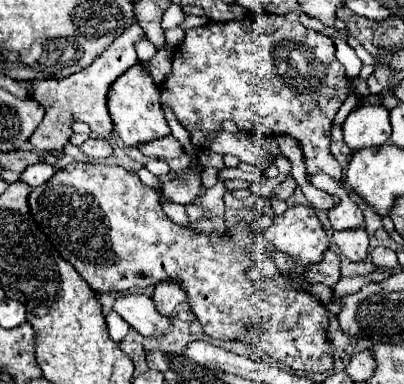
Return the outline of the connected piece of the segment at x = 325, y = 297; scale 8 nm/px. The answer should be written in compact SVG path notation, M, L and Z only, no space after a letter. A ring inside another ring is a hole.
M314 284L309 286L309 292L321 303L329 302L333 296L333 289L324 284Z

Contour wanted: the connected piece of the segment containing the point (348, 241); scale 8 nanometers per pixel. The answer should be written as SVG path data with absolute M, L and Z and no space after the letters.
M364 228L334 232L332 238L334 238L340 254L344 254L348 260L362 262L368 256L368 234Z

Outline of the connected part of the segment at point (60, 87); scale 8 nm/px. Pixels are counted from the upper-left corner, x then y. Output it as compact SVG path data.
M136 22L132 24L132 28L128 28L128 32L124 32L124 36L116 38L116 44L112 44L112 48L108 48L108 52L104 52L104 56L100 56L96 64L84 68L84 72L76 72L60 80L56 78L32 80L34 98L46 106L46 116L30 138L36 150L62 150L74 133L72 122L76 120L86 122L92 128L92 132L96 132L100 138L108 138L112 134L114 124L108 114L108 90L112 82L116 82L116 78L120 78L128 68L132 68L138 62L138 56L134 52L134 42L138 42L142 36L144 30Z

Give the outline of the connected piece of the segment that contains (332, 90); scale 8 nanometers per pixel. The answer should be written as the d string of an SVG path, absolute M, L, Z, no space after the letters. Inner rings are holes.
M246 14L232 22L208 22L186 30L182 44L174 50L170 78L162 84L162 104L172 108L182 126L202 132L192 134L196 148L208 146L210 136L222 130L220 124L232 120L242 132L254 132L258 136L288 134L296 138L304 152L306 172L310 176L324 172L340 180L342 166L330 154L330 128L338 108L354 94L354 88L334 52L334 42L328 36L306 28L300 22L288 22L278 14Z

